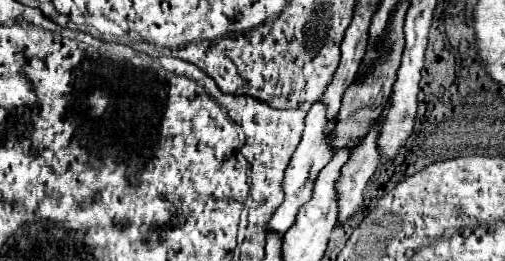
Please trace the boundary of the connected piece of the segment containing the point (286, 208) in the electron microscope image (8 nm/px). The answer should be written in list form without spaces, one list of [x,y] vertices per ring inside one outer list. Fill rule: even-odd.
[[[317,100],[311,106],[311,110],[307,112],[305,132],[303,132],[301,144],[297,146],[297,150],[295,150],[291,162],[289,162],[289,168],[285,170],[285,180],[283,180],[285,200],[275,210],[275,214],[273,214],[271,222],[269,222],[269,230],[275,230],[275,232],[285,234],[289,230],[289,226],[295,222],[295,214],[297,214],[299,206],[303,206],[309,200],[309,196],[311,196],[311,188],[313,188],[313,182],[317,178],[317,172],[333,158],[331,140],[333,140],[333,126],[329,128],[329,118],[325,116],[325,104],[321,104],[321,100]]]

